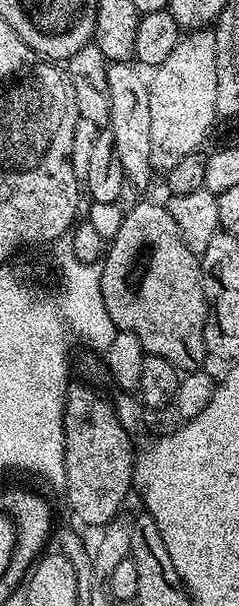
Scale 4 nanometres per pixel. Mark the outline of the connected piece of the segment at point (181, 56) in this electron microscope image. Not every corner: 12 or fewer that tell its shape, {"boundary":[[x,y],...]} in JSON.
{"boundary":[[193,29],[148,80],[153,166],[194,154],[217,114],[217,37]]}

